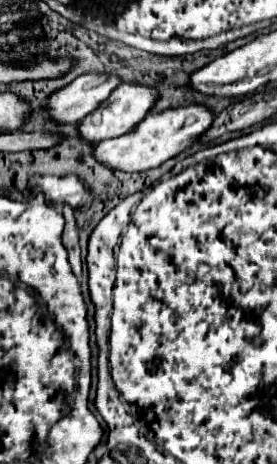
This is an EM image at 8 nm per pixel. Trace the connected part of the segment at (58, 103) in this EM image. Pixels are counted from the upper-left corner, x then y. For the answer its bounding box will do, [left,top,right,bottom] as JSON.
[48,73,120,123]

